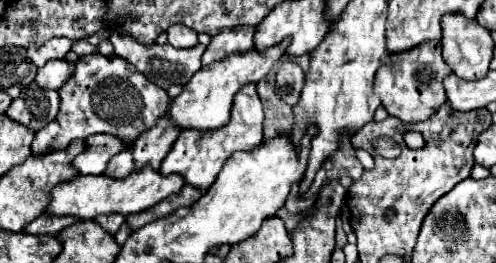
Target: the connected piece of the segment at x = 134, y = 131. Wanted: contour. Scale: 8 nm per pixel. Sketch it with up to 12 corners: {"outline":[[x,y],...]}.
{"outline":[[90,53],[58,89],[32,155],[96,133],[132,143],[170,97],[118,55]]}

